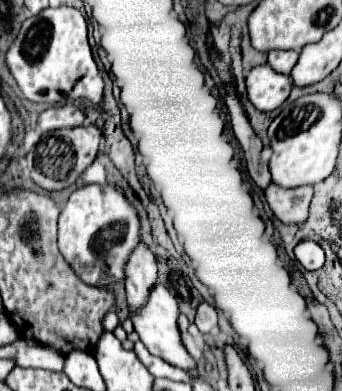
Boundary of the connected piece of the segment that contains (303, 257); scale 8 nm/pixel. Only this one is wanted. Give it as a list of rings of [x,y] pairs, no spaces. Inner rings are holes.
[[[300,241],[294,249],[294,255],[296,255],[296,261],[308,271],[316,271],[324,265],[324,251],[314,241]]]

